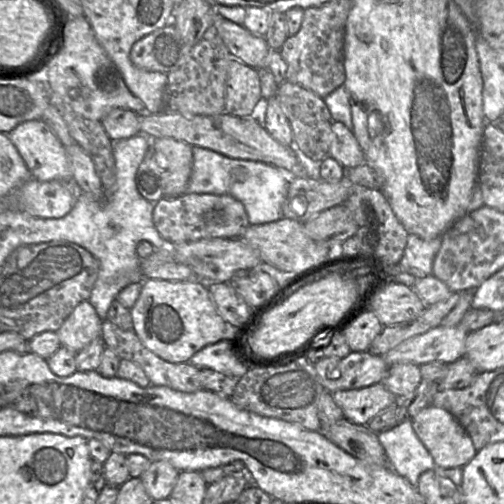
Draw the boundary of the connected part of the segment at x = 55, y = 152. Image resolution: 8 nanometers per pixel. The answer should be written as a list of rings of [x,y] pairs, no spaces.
[[[42,120],[25,121],[6,134],[32,178],[72,182],[65,147]]]

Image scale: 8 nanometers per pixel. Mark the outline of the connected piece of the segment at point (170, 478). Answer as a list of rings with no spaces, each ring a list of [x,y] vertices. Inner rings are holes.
[[[166,461],[150,462],[140,476],[147,494],[153,501],[170,498],[179,471]]]

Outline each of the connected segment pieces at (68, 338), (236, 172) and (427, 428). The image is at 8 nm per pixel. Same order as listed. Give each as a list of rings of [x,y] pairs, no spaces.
[[[82,301],[56,331],[61,346],[78,353],[101,336],[102,321],[92,304]]]
[[[192,146],[192,173],[184,194],[229,195],[240,201],[250,225],[261,225],[283,218],[282,206],[286,198],[289,176],[263,162],[230,158],[213,150]]]
[[[430,405],[411,420],[436,466],[464,467],[477,453],[465,428],[447,410]]]

